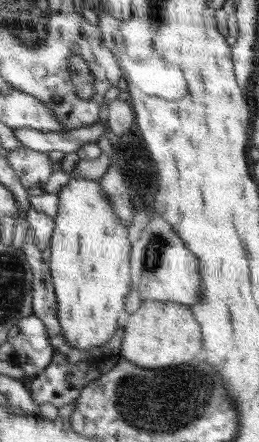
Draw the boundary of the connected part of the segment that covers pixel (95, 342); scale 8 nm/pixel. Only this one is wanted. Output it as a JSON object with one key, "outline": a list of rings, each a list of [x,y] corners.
{"outline":[[[70,179],[58,193],[59,206],[54,218],[55,231],[51,241],[51,258],[48,263],[57,298],[57,319],[63,338],[69,346],[81,350],[93,350],[113,338],[117,331],[117,319],[123,311],[130,285],[130,250],[128,229],[113,212],[101,186],[93,179]]]}

